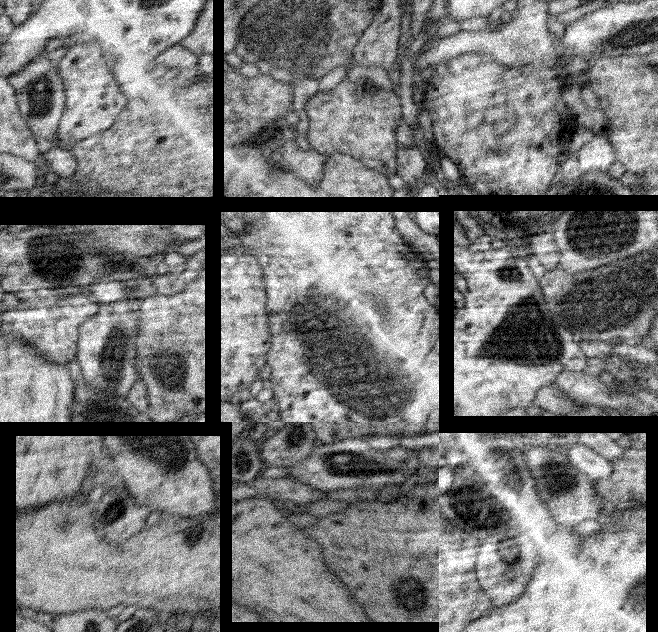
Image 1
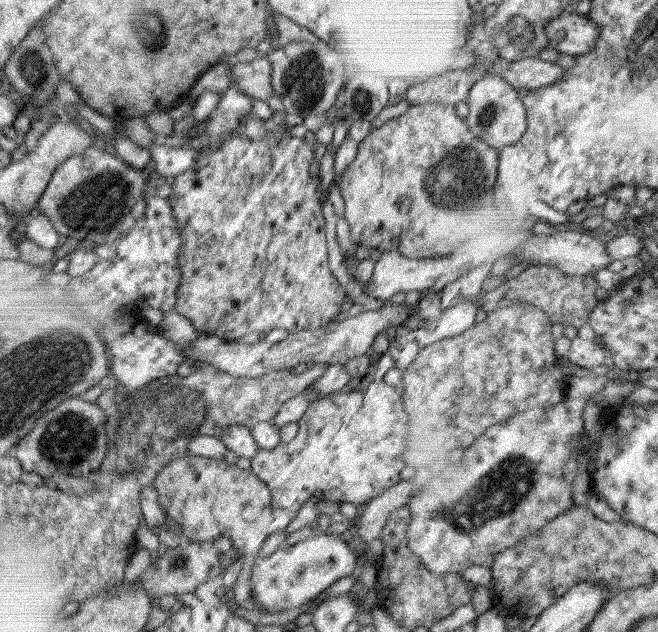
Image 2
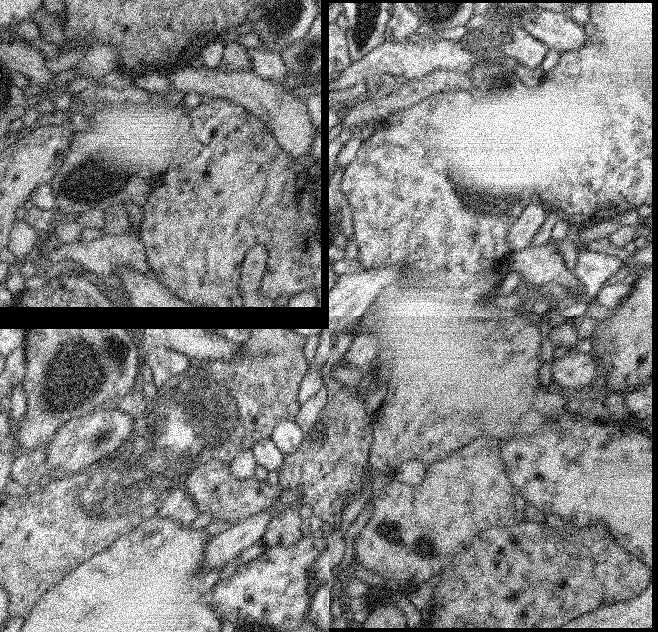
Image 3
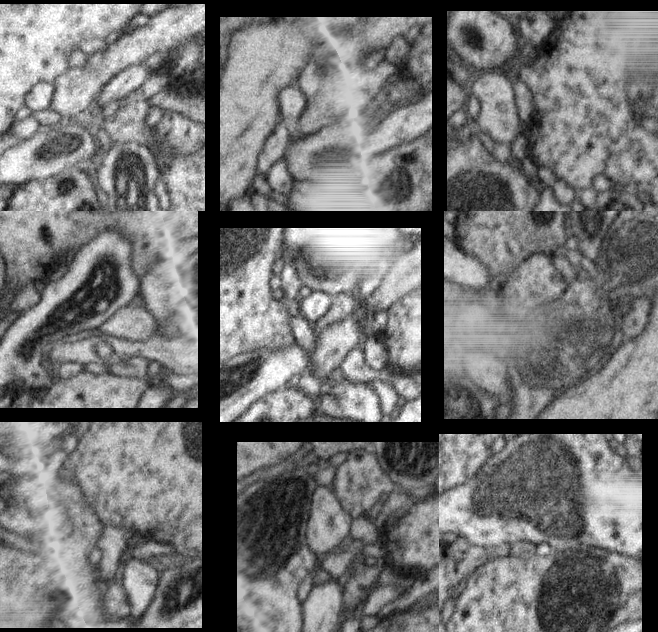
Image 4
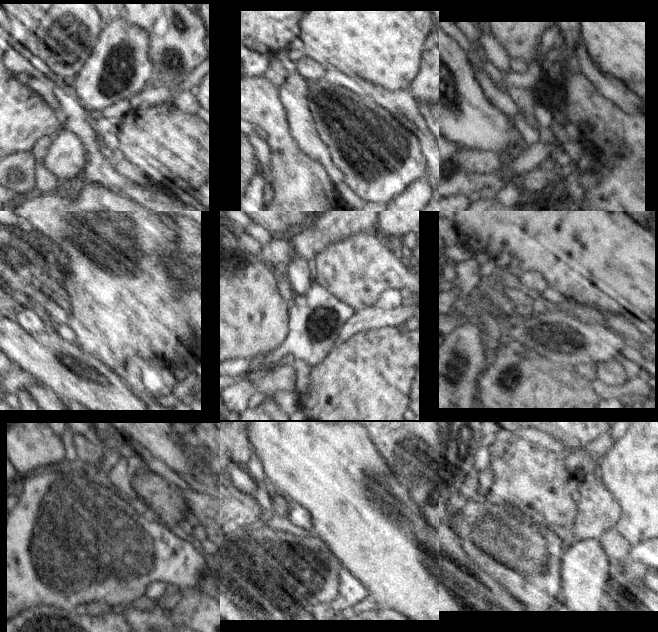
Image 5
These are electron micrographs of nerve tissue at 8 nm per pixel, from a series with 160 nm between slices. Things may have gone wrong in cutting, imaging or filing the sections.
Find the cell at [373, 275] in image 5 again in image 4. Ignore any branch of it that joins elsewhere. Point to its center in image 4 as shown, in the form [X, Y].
[120, 86]

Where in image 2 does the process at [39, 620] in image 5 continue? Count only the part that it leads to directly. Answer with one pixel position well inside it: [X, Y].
[527, 581]

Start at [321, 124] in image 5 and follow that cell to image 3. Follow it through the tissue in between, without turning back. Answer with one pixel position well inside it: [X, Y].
[288, 15]

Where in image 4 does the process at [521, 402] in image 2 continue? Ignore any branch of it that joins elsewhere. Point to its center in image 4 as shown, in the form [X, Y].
[455, 454]

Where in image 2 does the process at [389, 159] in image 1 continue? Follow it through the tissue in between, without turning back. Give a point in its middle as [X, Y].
[350, 452]

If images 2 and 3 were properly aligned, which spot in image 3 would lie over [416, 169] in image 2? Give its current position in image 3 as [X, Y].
[427, 160]

